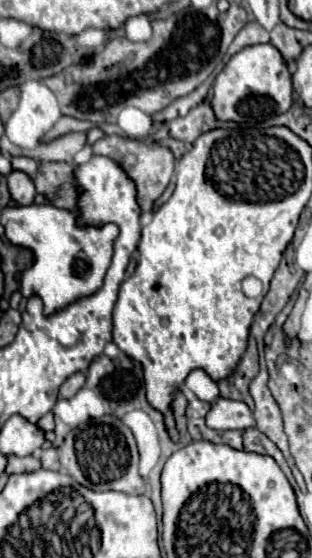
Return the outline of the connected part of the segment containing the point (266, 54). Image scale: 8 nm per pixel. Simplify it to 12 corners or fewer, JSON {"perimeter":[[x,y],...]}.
{"perimeter":[[250,45],[218,73],[218,119],[288,111],[292,77],[280,51]]}

